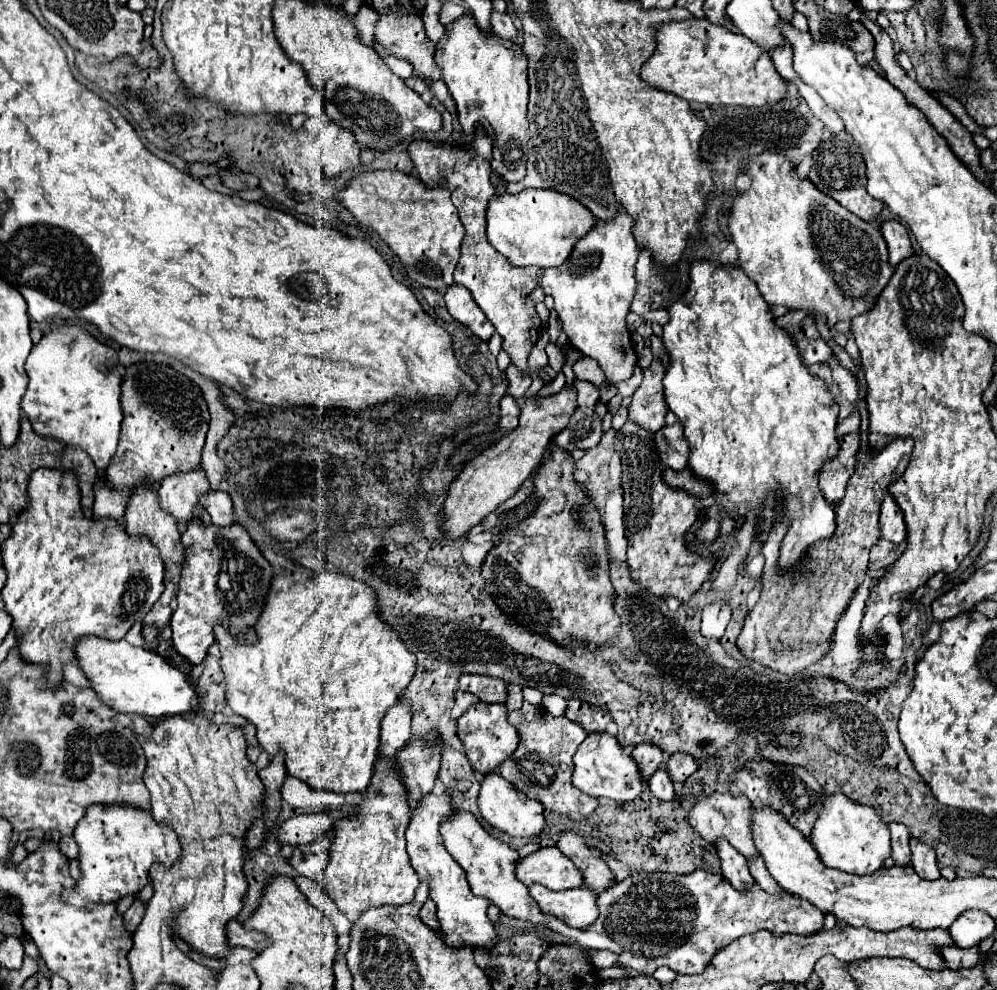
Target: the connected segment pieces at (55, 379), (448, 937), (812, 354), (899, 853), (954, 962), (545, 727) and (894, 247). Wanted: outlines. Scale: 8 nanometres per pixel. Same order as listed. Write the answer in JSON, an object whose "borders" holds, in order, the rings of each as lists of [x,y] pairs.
{"borders":[[[[83,327],[51,329],[33,345],[25,361],[29,387],[21,399],[21,409],[39,435],[55,435],[65,443],[79,445],[91,455],[97,469],[105,469],[117,451],[123,421],[117,367],[117,351],[99,343]]],[[[445,787],[443,795],[427,793],[419,799],[411,823],[407,827],[407,853],[411,859],[413,869],[417,871],[419,879],[429,885],[429,895],[437,905],[437,917],[441,923],[443,939],[449,947],[491,947],[495,939],[493,923],[487,917],[489,901],[485,897],[475,897],[469,889],[467,877],[463,867],[449,855],[449,851],[443,845],[443,837],[439,833],[441,823],[453,815],[451,805],[451,791]]],[[[811,317],[801,321],[801,335],[797,341],[799,341],[799,349],[801,349],[801,359],[805,365],[825,363],[833,355],[831,347],[825,345],[825,341],[819,337]]],[[[889,823],[887,827],[891,831],[891,849],[893,849],[891,857],[901,867],[909,865],[909,839],[911,839],[909,831],[901,823]]],[[[943,947],[941,955],[945,957],[945,965],[953,971],[961,971],[961,969],[973,969],[979,965],[981,959],[981,951],[979,947],[971,947],[971,949],[959,949],[959,947]]],[[[523,701],[521,709],[509,713],[509,721],[517,727],[521,741],[515,753],[499,765],[499,773],[531,799],[539,801],[545,809],[545,819],[551,825],[565,823],[567,819],[581,821],[589,817],[597,809],[597,799],[579,791],[571,781],[573,755],[589,733],[585,733],[579,723],[565,719],[565,715],[557,719],[549,715],[549,711],[545,711],[543,707],[531,705],[527,701]]],[[[883,221],[879,225],[879,231],[887,243],[889,249],[889,263],[895,267],[899,261],[903,261],[905,257],[913,255],[911,249],[911,241],[909,241],[909,233],[907,229],[899,223],[899,221]]]]}

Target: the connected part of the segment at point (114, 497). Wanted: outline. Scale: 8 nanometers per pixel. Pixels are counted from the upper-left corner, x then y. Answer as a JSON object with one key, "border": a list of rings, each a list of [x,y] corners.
{"border":[[[105,481],[99,483],[95,489],[95,517],[113,517],[123,523],[123,511],[125,511],[125,501],[127,497],[121,495],[121,491],[109,491],[105,487]]]}

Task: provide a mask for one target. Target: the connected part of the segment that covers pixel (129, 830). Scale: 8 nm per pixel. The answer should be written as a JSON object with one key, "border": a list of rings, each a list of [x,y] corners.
{"border":[[[89,807],[73,835],[81,851],[79,863],[83,877],[73,889],[63,893],[63,899],[77,907],[99,901],[119,901],[129,893],[139,893],[147,885],[149,869],[155,861],[169,867],[181,853],[173,827],[157,823],[149,811],[137,811],[135,807]]]}

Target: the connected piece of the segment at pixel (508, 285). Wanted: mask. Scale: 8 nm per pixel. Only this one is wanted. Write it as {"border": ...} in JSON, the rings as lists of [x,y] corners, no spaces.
{"border":[[[481,125],[475,127],[475,137],[473,143],[467,147],[465,143],[453,145],[449,141],[427,141],[427,139],[417,139],[409,145],[409,155],[415,163],[419,179],[429,185],[429,187],[447,187],[451,191],[451,201],[459,211],[459,219],[465,227],[465,237],[463,237],[463,247],[461,247],[461,259],[455,269],[455,283],[465,285],[479,309],[487,315],[487,319],[495,325],[495,331],[503,337],[503,351],[511,357],[511,363],[521,369],[527,369],[527,357],[529,351],[535,347],[539,339],[539,329],[541,329],[541,319],[535,311],[535,301],[529,299],[529,293],[537,287],[537,277],[539,269],[537,267],[513,267],[495,247],[491,247],[487,233],[485,233],[485,213],[487,213],[487,203],[495,195],[495,187],[491,183],[491,139],[487,137],[487,131],[481,129]]]}

